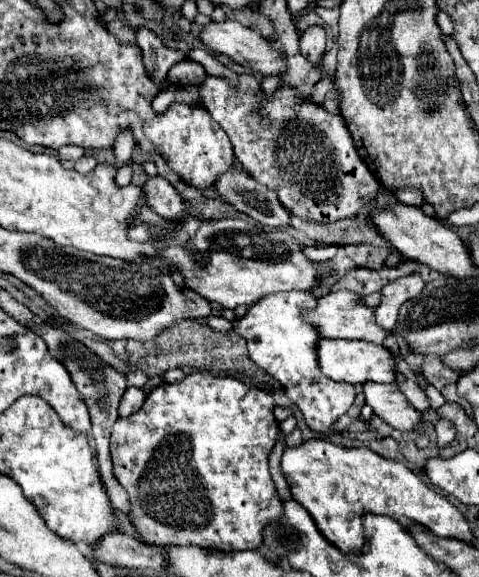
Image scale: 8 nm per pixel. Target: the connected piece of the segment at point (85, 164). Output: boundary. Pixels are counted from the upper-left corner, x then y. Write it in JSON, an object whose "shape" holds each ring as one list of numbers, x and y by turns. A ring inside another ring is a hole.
{"shape":[[85,155,79,161,75,161,75,171,81,173,81,175,87,175,87,173,91,173,95,169,95,165,97,165,97,159,91,157,91,155]]}

